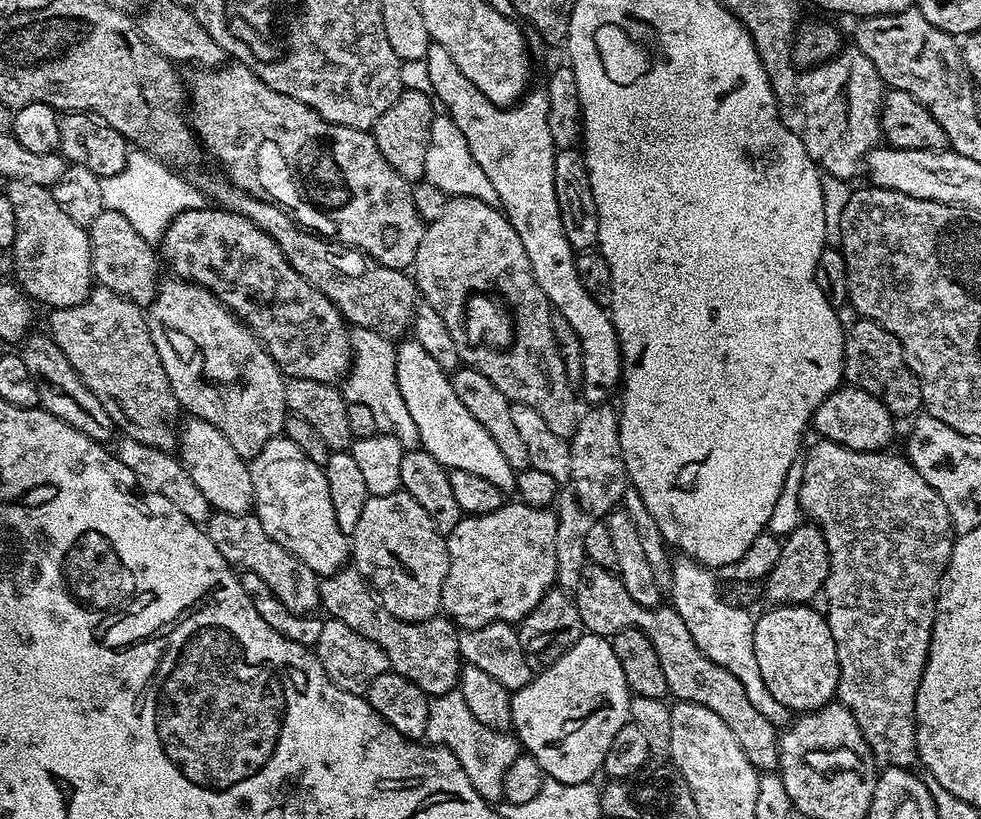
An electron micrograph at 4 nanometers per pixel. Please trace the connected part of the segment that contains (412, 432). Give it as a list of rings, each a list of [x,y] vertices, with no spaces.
[[[353,327],[350,332],[350,343],[352,345],[352,366],[348,370],[348,375],[342,381],[342,391],[345,400],[349,404],[366,403],[372,413],[374,413],[374,422],[376,423],[377,433],[393,436],[395,440],[406,450],[411,450],[420,442],[418,434],[418,425],[414,422],[414,417],[410,414],[406,402],[402,399],[402,392],[398,390],[394,380],[388,381],[388,384],[375,390],[374,394],[363,396],[356,389],[356,379],[363,374],[367,368],[388,368],[395,369],[396,366],[396,344],[387,336],[380,336],[374,330]]]

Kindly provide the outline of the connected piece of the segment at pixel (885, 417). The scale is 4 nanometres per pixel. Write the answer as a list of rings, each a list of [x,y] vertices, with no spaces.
[[[841,386],[824,399],[822,406],[816,408],[812,415],[811,427],[816,428],[816,436],[825,440],[833,440],[850,450],[859,452],[883,452],[889,446],[895,434],[894,417],[874,394],[866,394],[866,390],[851,386]]]

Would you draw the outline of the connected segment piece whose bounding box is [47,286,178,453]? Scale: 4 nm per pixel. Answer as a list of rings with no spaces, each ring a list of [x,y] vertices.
[[[93,287],[87,300],[78,306],[53,308],[47,313],[47,331],[66,354],[70,366],[90,386],[94,398],[106,406],[106,414],[114,421],[117,429],[127,439],[137,440],[146,446],[154,446],[163,452],[175,453],[178,448],[178,428],[172,425],[172,415],[178,412],[178,405],[170,382],[166,378],[166,370],[162,370],[162,358],[158,358],[158,350],[154,346],[154,338],[150,338],[148,318],[145,309],[125,296],[114,294],[114,290]]]

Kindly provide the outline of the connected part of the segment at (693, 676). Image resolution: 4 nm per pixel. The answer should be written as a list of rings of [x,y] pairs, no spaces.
[[[590,563],[585,564],[582,570],[582,578],[574,590],[574,599],[584,627],[591,635],[612,638],[624,629],[644,632],[649,642],[653,644],[671,697],[674,696],[672,698],[681,703],[704,705],[713,710],[738,739],[747,761],[757,771],[775,771],[779,767],[778,729],[751,705],[746,690],[738,678],[728,670],[710,662],[710,658],[706,658],[706,654],[698,650],[694,638],[690,638],[690,630],[686,630],[686,622],[682,622],[675,608],[638,606],[638,602],[634,602],[630,594],[626,594],[626,586],[622,586],[619,576],[607,568]]]

